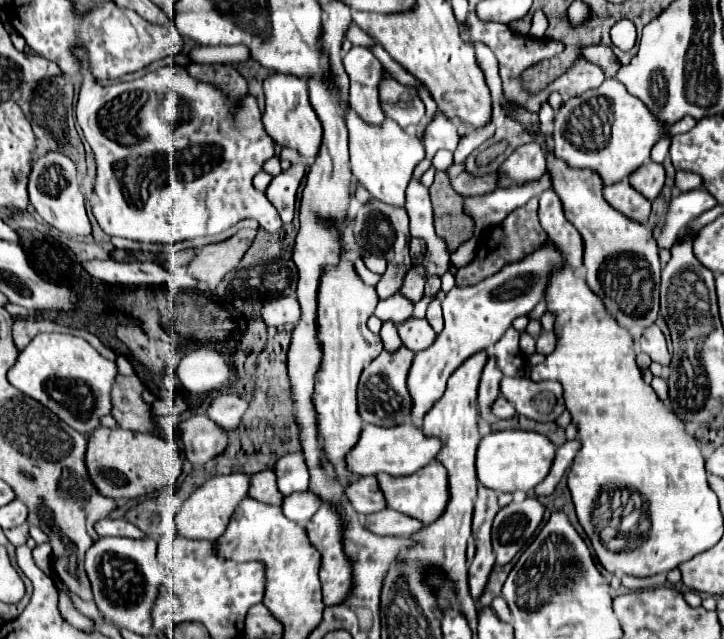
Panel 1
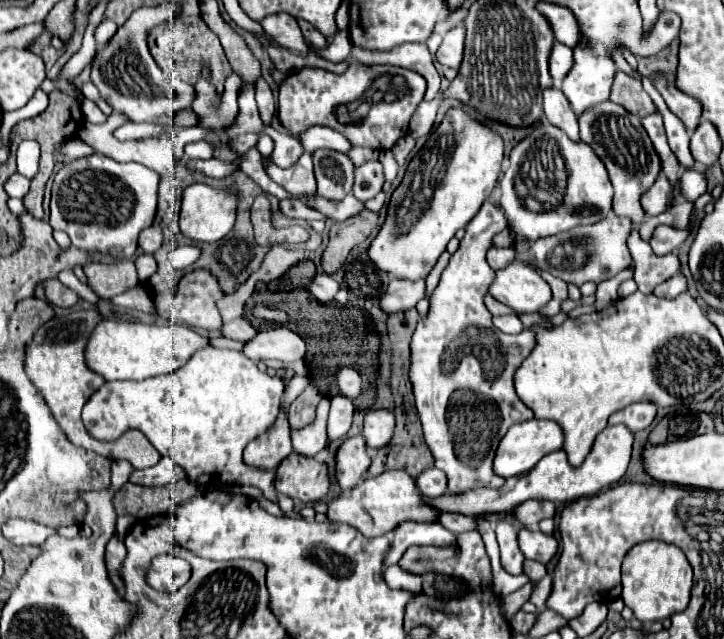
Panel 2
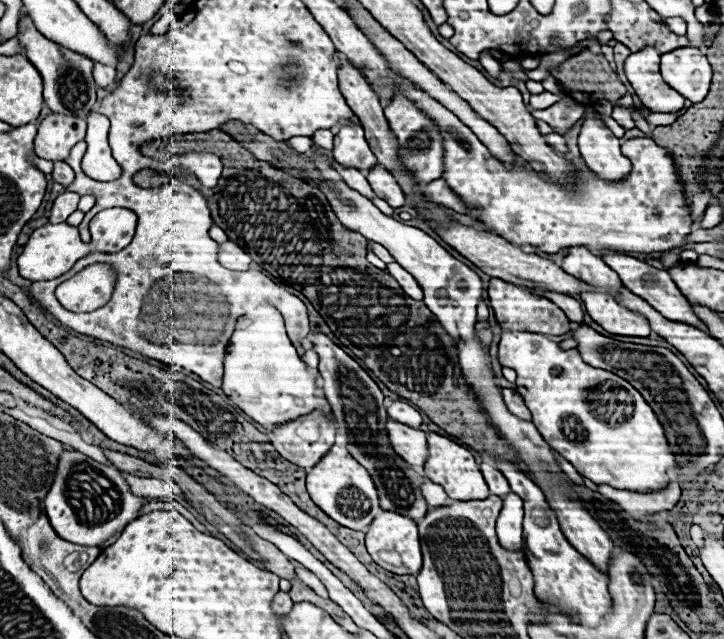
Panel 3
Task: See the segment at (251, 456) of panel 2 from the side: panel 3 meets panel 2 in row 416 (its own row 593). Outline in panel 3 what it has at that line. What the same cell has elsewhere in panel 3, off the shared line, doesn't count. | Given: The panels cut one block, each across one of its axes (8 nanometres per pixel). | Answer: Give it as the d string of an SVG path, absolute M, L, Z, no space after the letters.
M278 592L276 596L274 596L274 600L272 600L272 610L276 612L276 614L284 614L284 612L290 612L292 610L292 600L290 600L290 596L288 596L288 592Z

